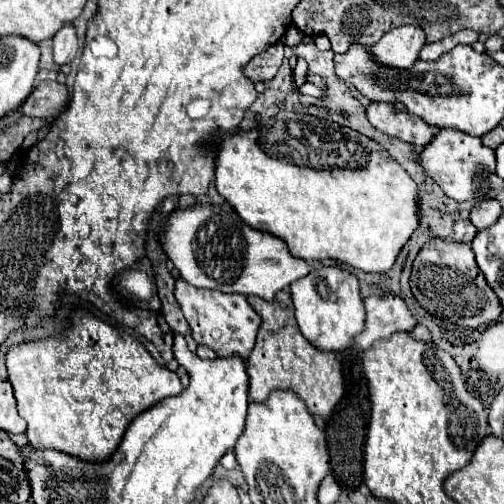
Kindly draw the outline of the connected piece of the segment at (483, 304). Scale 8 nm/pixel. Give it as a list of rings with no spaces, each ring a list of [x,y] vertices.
[[[429,240],[421,248],[411,272],[411,290],[423,308],[441,318],[447,316],[449,322],[465,328],[485,328],[495,322],[503,312],[501,300],[489,288],[483,272],[475,262],[471,246],[461,246],[447,240]]]

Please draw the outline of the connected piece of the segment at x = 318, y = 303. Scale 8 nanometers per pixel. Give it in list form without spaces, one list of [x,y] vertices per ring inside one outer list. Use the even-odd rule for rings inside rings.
[[[325,266],[293,282],[291,296],[299,330],[315,348],[325,352],[343,352],[353,346],[353,338],[361,334],[365,324],[365,308],[359,296],[359,282],[351,272]]]

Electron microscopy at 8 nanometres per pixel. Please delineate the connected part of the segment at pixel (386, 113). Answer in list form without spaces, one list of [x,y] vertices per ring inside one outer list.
[[[373,102],[367,108],[367,118],[383,134],[401,138],[417,148],[425,148],[435,136],[435,128],[431,128],[423,118],[409,112],[397,112],[387,102]]]

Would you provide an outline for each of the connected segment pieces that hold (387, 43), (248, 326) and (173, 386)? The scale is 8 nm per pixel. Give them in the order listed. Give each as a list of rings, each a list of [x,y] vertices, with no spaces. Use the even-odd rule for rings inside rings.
[[[401,26],[389,30],[373,48],[371,58],[373,62],[387,66],[409,70],[415,60],[419,58],[419,50],[425,46],[425,36],[417,26]]]
[[[179,278],[175,282],[175,298],[187,318],[191,336],[197,344],[209,346],[211,350],[215,350],[219,358],[229,358],[229,356],[239,356],[243,360],[249,358],[255,346],[255,334],[261,326],[261,318],[255,310],[251,310],[245,296],[195,288]]]
[[[75,310],[69,330],[59,336],[13,344],[5,354],[5,364],[9,382],[15,390],[19,414],[27,422],[29,442],[41,450],[65,450],[67,454],[91,462],[107,460],[113,450],[117,450],[121,434],[125,434],[129,422],[137,414],[153,406],[157,400],[175,396],[183,390],[177,374],[159,366],[141,342],[125,330],[107,324],[85,310]]]

